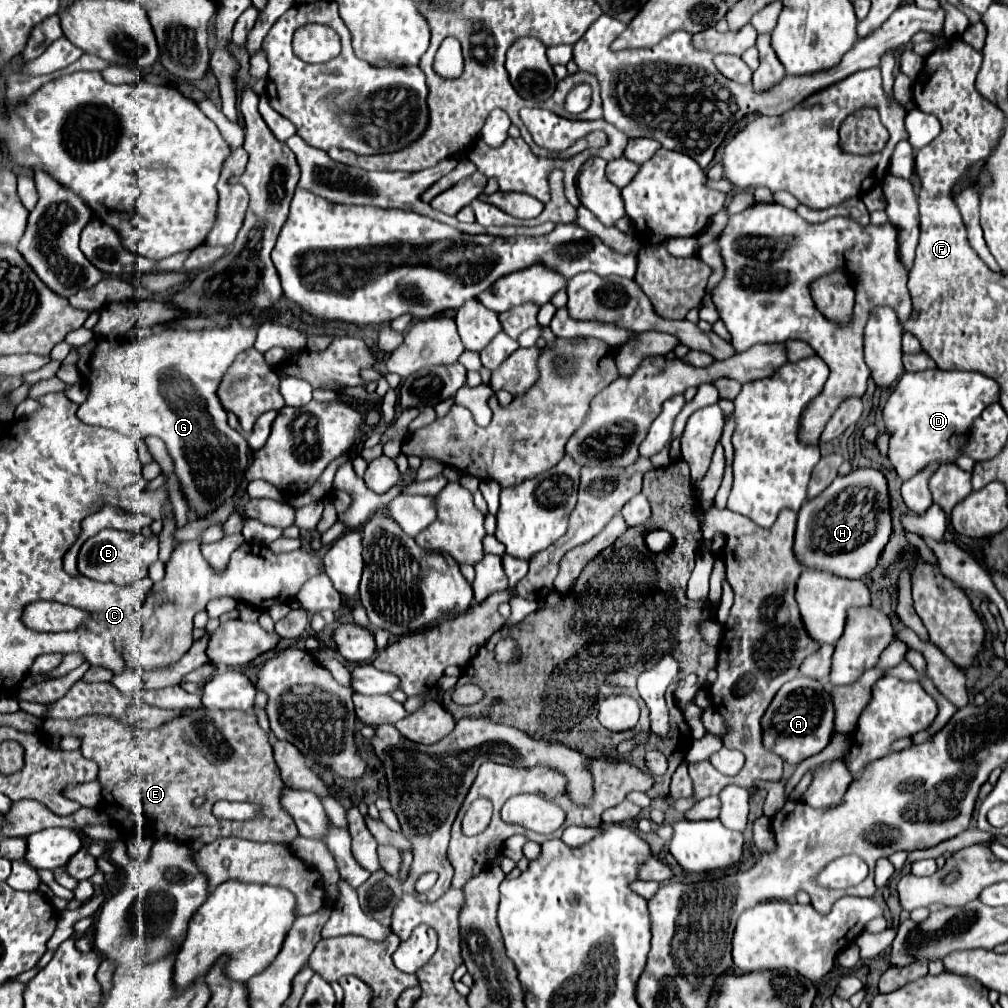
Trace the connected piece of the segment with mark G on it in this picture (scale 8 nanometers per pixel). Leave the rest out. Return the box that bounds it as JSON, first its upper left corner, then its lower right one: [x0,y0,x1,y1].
[76,318,264,514]

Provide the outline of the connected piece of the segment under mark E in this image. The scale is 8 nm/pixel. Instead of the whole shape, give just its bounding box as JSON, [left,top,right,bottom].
[46,710,298,844]

